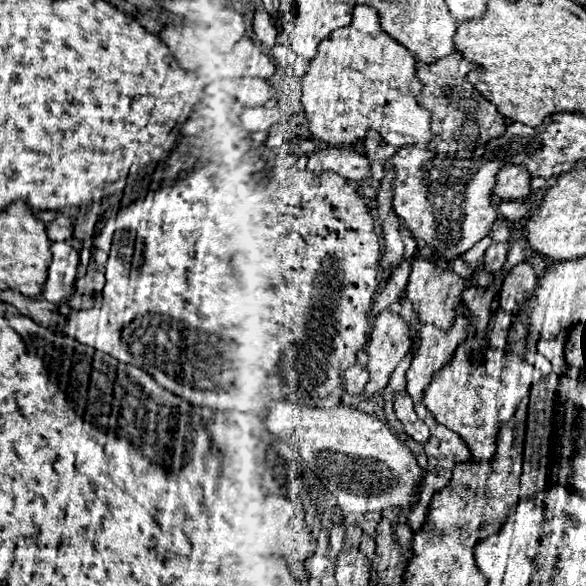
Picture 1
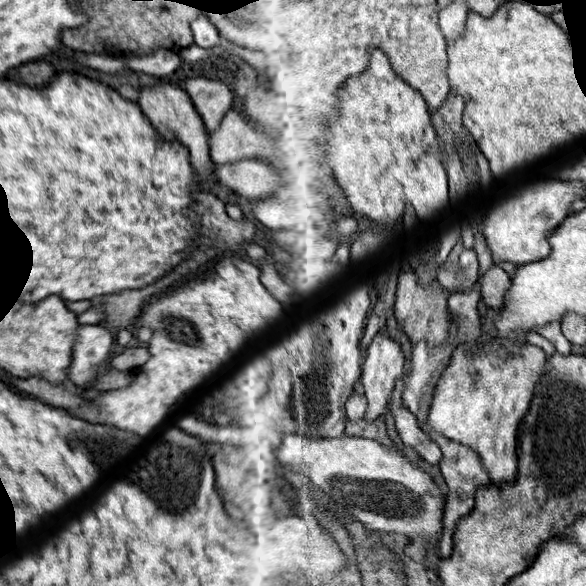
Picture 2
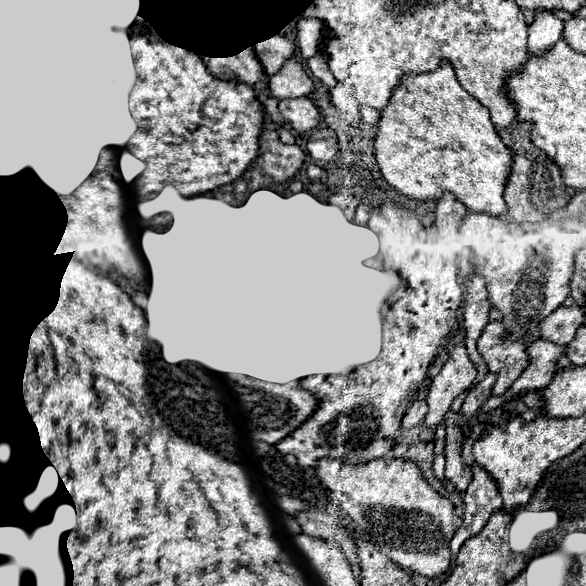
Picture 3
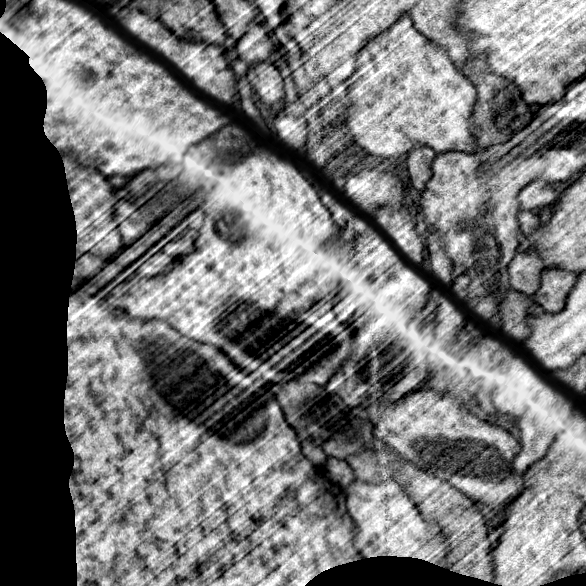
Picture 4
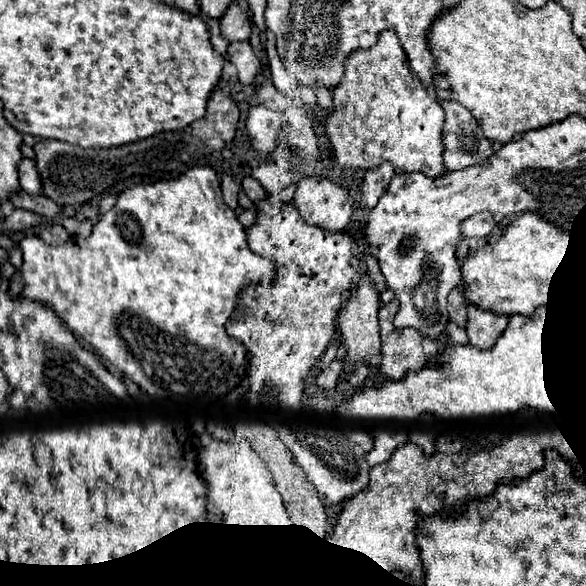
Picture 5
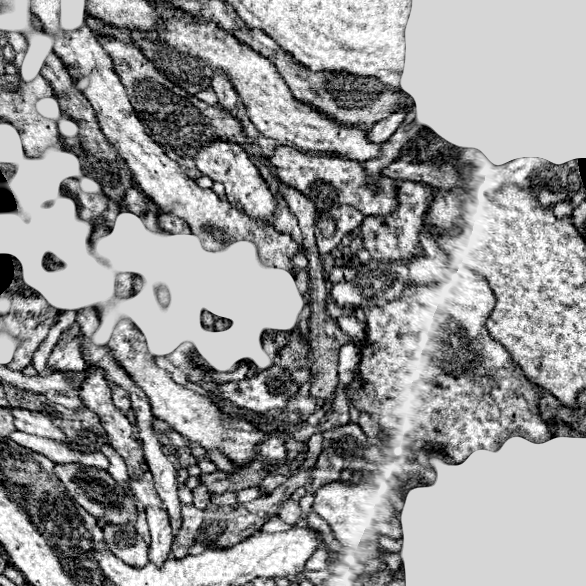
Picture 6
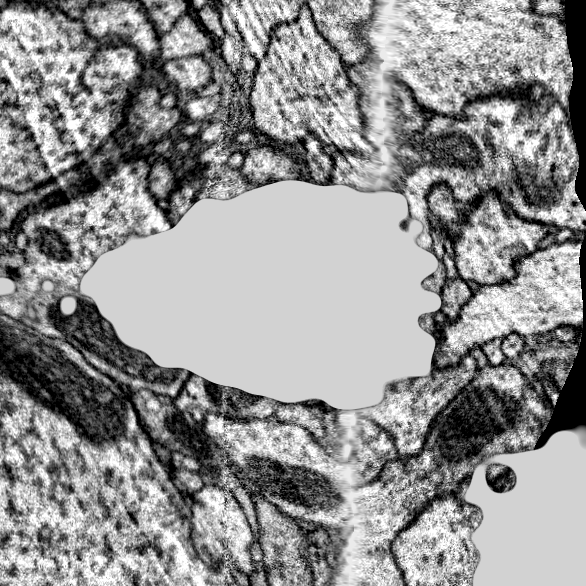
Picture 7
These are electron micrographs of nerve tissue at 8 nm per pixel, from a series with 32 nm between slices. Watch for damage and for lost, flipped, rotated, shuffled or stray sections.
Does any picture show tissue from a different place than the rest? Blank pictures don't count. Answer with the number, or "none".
6

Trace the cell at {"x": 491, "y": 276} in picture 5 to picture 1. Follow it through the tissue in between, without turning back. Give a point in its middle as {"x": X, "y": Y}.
{"x": 578, "y": 205}

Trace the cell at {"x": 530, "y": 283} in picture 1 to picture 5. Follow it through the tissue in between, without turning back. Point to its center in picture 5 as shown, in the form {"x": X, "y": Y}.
{"x": 482, "y": 329}

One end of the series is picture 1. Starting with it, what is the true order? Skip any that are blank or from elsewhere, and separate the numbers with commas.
1, 2, 7, 3, 4, 5

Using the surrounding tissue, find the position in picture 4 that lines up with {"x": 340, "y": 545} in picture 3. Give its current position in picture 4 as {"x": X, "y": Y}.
{"x": 393, "y": 478}

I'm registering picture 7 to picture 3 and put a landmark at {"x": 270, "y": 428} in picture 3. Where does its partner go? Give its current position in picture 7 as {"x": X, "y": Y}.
{"x": 168, "y": 380}

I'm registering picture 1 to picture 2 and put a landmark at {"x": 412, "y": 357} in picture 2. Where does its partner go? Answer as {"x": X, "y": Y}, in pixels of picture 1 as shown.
{"x": 418, "y": 339}

